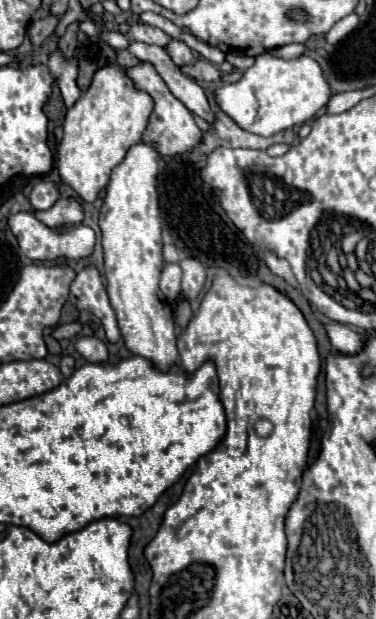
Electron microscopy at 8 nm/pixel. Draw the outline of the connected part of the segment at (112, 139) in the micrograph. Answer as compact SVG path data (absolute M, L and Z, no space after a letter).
M106 66L94 74L90 88L66 112L66 118L62 124L64 138L62 138L62 142L58 146L58 154L56 154L56 158L58 158L56 166L58 166L58 174L60 174L62 184L70 186L74 190L74 196L80 202L94 202L98 198L100 190L108 186L112 170L124 160L128 148L140 142L142 132L146 130L148 118L152 114L152 108L154 108L152 98L146 92L136 90L132 86L132 80L124 74L124 70L120 66Z

